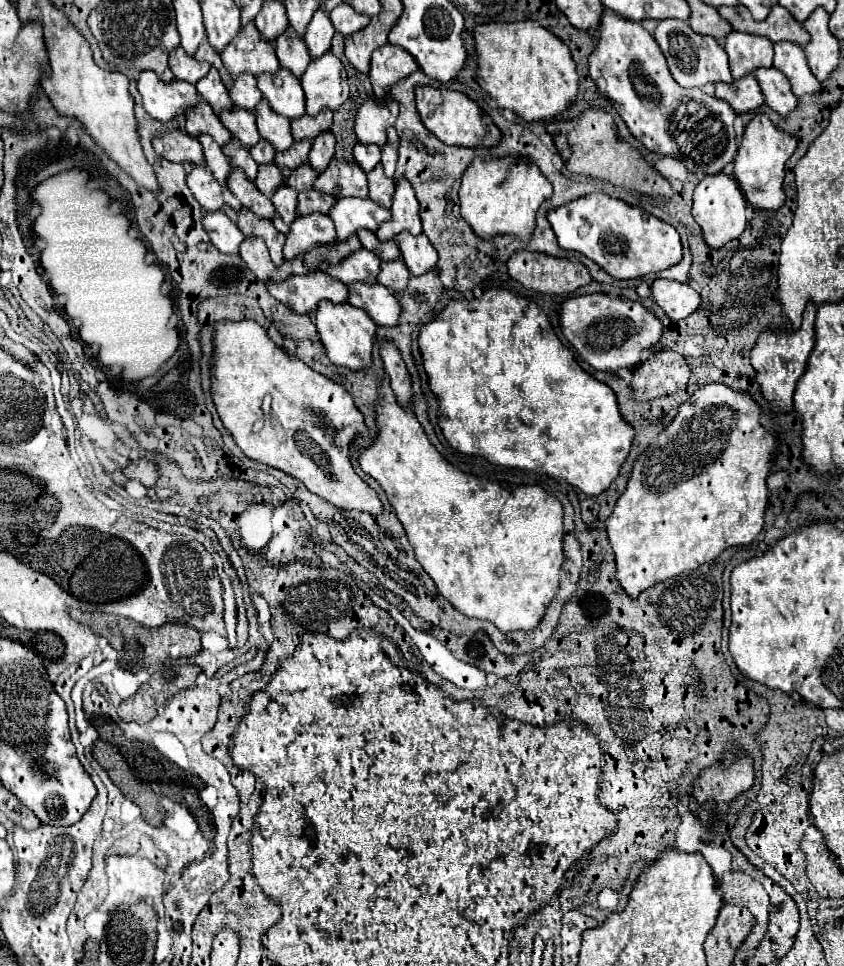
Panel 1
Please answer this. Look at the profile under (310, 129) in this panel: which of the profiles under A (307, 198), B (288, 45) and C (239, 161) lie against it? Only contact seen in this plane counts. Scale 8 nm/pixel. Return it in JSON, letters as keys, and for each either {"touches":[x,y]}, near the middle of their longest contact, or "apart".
{"A":"apart","B":"apart","C":"apart"}

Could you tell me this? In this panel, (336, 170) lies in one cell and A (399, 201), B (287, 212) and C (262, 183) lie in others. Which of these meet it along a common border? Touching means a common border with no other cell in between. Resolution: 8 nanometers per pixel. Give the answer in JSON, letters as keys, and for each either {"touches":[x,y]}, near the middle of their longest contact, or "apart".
{"A":"apart","B":"apart","C":"apart"}

